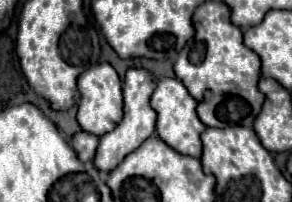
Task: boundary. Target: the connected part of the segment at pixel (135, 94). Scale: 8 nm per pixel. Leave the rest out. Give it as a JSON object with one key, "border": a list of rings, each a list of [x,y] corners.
{"border":[[[128,67],[124,83],[122,83],[122,91],[124,91],[124,119],[122,119],[120,125],[116,125],[116,129],[112,129],[104,137],[100,137],[98,153],[96,153],[96,159],[94,159],[94,165],[100,171],[116,169],[116,165],[128,153],[138,149],[142,145],[142,141],[146,141],[156,131],[156,111],[150,107],[150,95],[152,95],[154,87],[156,87],[154,75],[148,69]]]}

